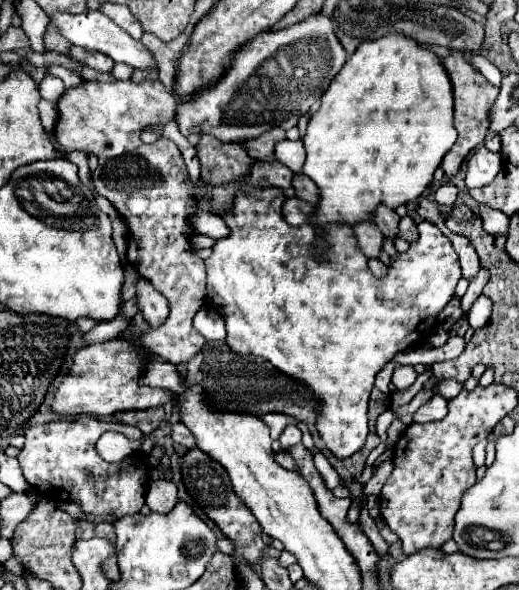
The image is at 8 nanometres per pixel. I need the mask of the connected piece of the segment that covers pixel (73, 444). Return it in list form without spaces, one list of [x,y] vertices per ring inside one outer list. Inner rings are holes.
[[[147,408],[147,410],[127,410],[117,412],[115,418],[119,422],[103,422],[97,418],[83,418],[83,420],[57,420],[49,424],[39,424],[25,430],[25,446],[17,456],[19,466],[23,470],[25,480],[29,486],[49,498],[49,500],[75,500],[81,504],[83,512],[93,516],[111,514],[115,518],[123,518],[129,514],[137,514],[145,504],[145,492],[149,484],[149,470],[145,460],[139,456],[131,456],[121,464],[109,464],[101,456],[97,456],[95,442],[107,430],[121,432],[123,436],[137,440],[143,434],[155,430],[163,420],[163,408]],[[131,424],[131,426],[127,426]],[[135,428],[141,432],[137,432]]]

